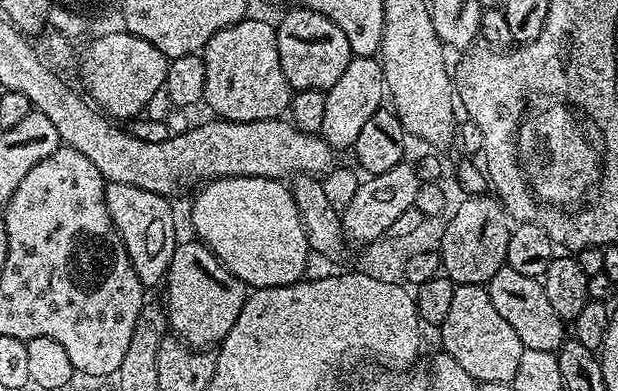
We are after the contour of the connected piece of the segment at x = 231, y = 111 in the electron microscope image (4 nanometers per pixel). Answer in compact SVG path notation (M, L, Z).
M244 18L235 24L217 30L209 38L201 53L205 66L205 88L202 103L212 108L214 115L220 120L236 120L237 122L253 122L254 120L278 120L291 107L293 90L281 70L281 58L277 50L276 25L266 24L263 20Z

